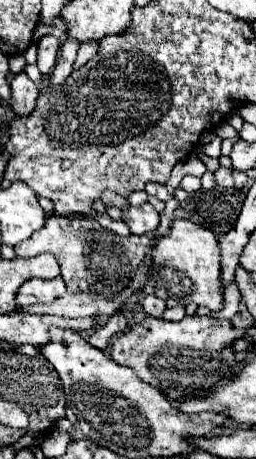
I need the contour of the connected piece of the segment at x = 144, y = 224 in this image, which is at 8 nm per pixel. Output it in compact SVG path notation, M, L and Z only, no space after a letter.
M143 203L141 207L127 207L123 211L123 221L129 225L133 235L143 235L159 227L159 213L151 203Z

